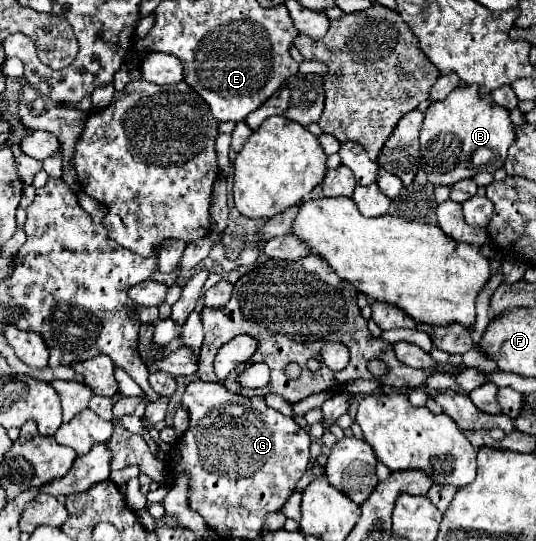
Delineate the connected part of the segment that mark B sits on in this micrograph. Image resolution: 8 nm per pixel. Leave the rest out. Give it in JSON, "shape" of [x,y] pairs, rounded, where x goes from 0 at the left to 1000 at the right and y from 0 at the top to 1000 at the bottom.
{"shape":[[[884,157],[854,161],[832,183],[802,190],[784,235],[784,309],[806,342],[847,342],[896,316],[922,320],[963,257],[948,201],[933,201],[914,176],[884,172]]]}

